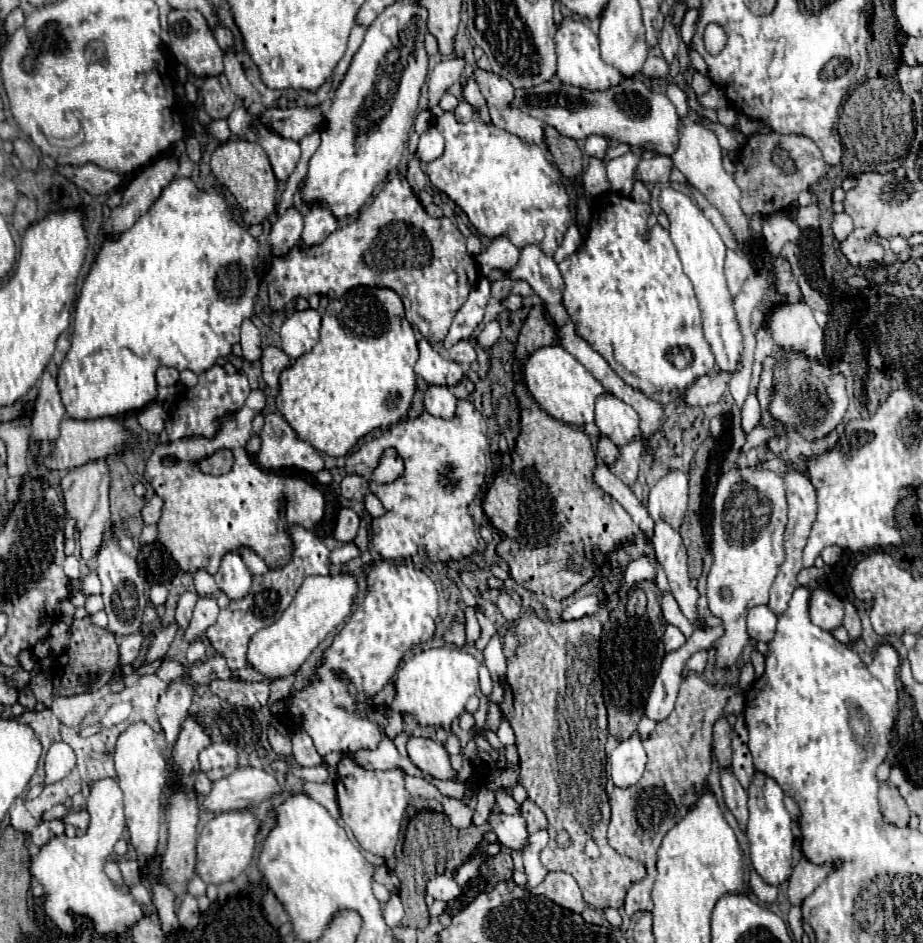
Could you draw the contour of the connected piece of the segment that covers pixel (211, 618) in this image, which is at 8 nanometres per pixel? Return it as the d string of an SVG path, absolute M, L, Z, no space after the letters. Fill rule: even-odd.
M202 596L194 608L194 614L192 614L192 620L190 620L190 626L186 628L186 640L192 642L196 640L198 636L202 636L206 632L208 626L212 626L218 618L218 602L214 596Z

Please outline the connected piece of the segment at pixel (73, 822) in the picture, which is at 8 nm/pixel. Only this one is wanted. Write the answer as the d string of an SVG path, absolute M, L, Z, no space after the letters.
M82 810L82 812L74 812L74 814L66 814L62 818L62 822L70 824L70 826L76 826L80 830L86 830L86 826L88 826L88 812Z

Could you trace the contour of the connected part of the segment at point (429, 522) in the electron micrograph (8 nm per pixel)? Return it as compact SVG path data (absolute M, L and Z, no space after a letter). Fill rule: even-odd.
M458 400L458 410L452 420L442 420L430 416L428 412L418 418L400 420L348 456L346 472L360 474L368 478L368 482L388 448L394 448L404 460L404 474L394 482L370 482L370 490L386 508L382 518L372 520L372 544L382 558L406 558L416 554L418 546L424 546L432 560L448 562L462 560L476 550L476 526L470 522L468 504L485 483L488 446L486 422L482 414L470 402ZM444 464L452 466L452 474L460 482L454 490L444 490L438 486L438 472Z

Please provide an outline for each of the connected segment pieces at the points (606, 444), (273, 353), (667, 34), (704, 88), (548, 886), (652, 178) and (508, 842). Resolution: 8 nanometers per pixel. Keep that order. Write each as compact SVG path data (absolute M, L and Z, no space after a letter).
M602 436L600 440L598 440L598 448L596 448L596 456L600 456L606 464L612 464L614 460L616 460L616 456L618 456L618 448L614 446L614 442L610 440L610 438L606 438L606 436Z
M276 346L264 348L260 362L262 362L262 378L270 388L278 388L280 372L290 368L290 364L292 364L290 358Z
M670 12L670 14L666 16L664 28L662 28L662 32L660 32L660 50L662 50L662 56L668 60L668 64L672 62L674 54L678 52L678 42L680 42L680 34L678 34L678 30L674 28L672 18L674 18L674 14Z
M698 72L694 74L694 78L692 78L692 88L694 88L696 96L702 96L702 94L706 94L706 92L710 90L710 86L712 86L710 78L706 78L706 76L698 74Z
M550 872L540 886L532 888L532 892L536 896L546 896L554 900L554 904L578 914L586 908L586 902L580 894L576 880L566 872Z
M654 156L652 160L640 160L636 176L642 182L650 184L666 184L670 182L670 170L672 170L672 158L670 156Z
M490 814L490 824L502 846L512 848L516 852L524 852L528 848L530 834L526 828L526 820L522 820L520 814L516 814L516 816Z

